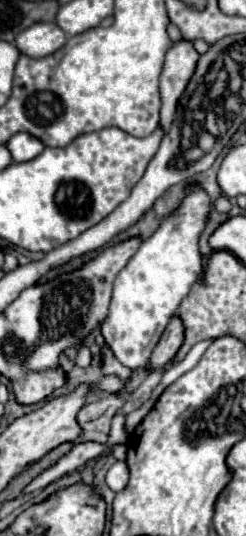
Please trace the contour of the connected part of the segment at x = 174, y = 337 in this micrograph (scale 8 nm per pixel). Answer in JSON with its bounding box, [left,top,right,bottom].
[150,314,184,370]

